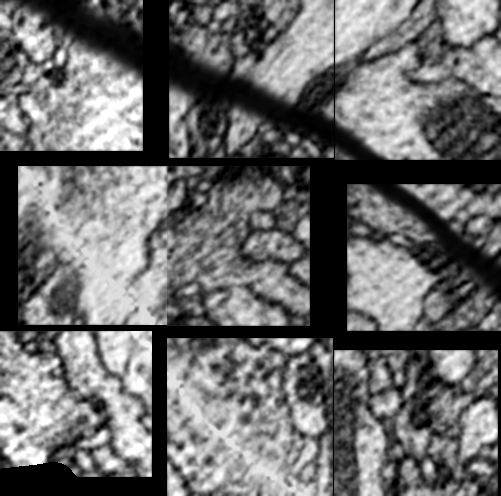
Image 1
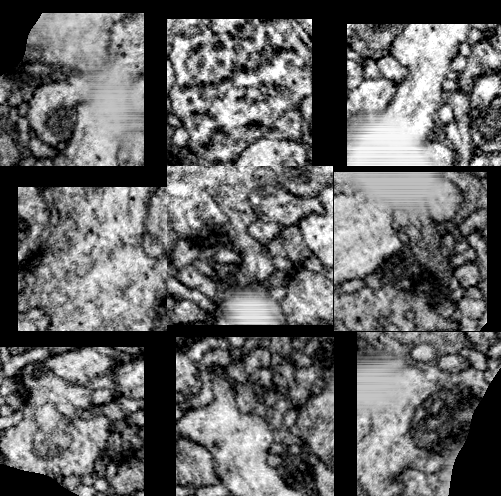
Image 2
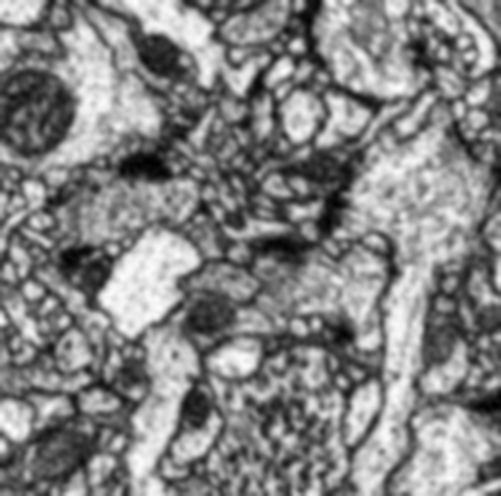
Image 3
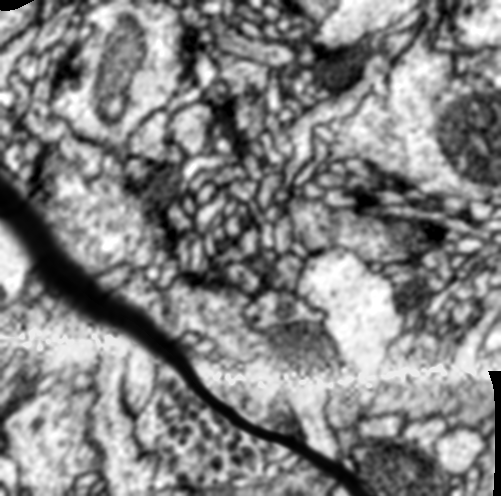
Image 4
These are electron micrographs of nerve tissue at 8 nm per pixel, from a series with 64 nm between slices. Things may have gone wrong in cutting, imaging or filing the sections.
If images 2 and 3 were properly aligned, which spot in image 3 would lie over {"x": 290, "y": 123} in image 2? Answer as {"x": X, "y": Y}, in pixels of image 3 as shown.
{"x": 226, "y": 396}

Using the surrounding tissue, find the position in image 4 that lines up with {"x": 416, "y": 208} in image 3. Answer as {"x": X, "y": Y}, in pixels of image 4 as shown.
{"x": 78, "y": 248}

